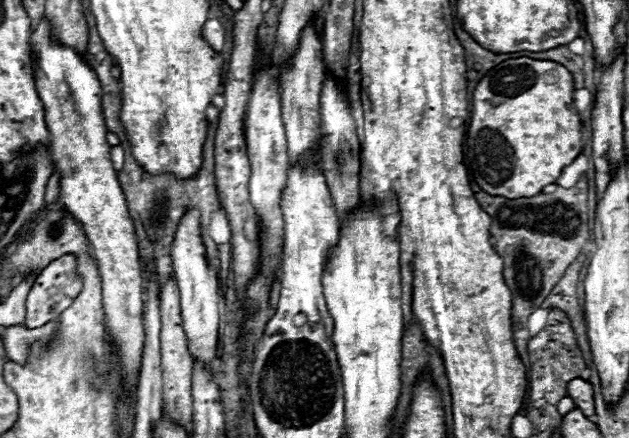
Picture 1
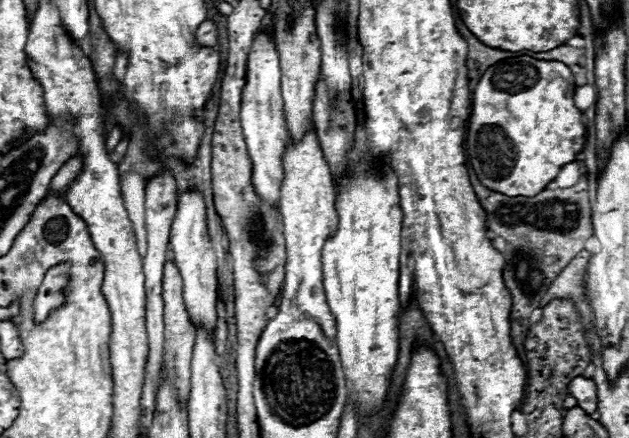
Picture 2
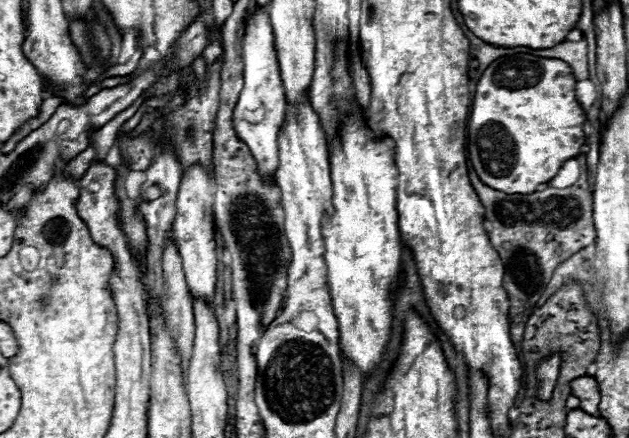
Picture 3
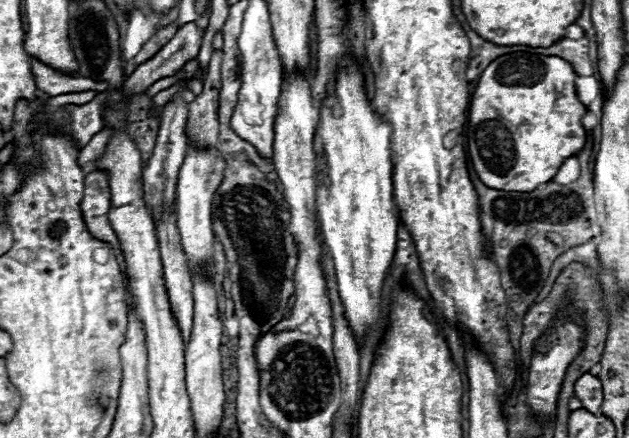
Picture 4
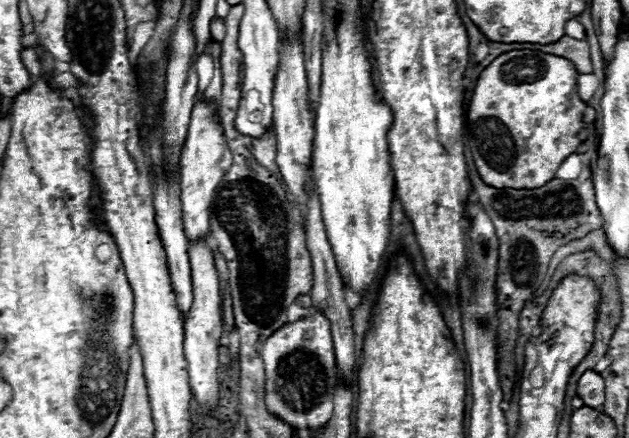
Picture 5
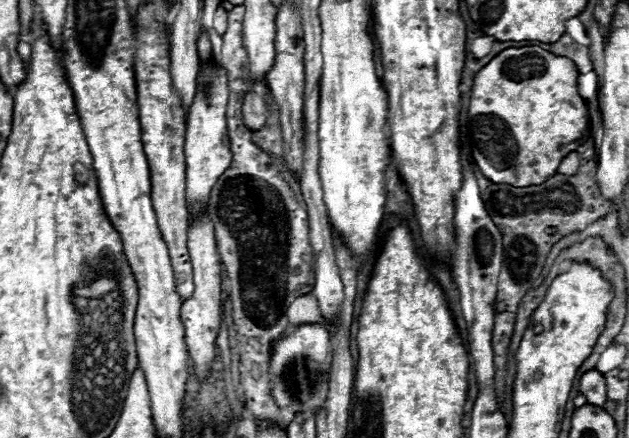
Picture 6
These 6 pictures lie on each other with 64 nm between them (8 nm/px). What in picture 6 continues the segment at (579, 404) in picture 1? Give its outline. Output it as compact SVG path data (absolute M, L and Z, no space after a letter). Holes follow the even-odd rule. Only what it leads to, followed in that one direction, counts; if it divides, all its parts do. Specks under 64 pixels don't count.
M588 370L580 378L580 394L592 406L604 406L606 402L606 380L598 370Z

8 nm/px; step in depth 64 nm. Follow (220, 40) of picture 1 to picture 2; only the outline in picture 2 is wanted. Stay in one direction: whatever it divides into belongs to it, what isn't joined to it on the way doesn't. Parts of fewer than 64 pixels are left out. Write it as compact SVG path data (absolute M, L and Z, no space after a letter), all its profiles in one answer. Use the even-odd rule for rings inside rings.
M206 20L198 26L196 30L196 38L202 46L212 46L216 48L218 46L218 30L216 30L216 24L212 20Z

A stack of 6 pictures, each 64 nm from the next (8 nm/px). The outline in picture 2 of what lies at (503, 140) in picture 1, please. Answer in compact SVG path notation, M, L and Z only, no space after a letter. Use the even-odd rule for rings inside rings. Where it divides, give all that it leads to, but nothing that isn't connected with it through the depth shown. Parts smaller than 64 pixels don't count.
M530 56L506 58L484 72L472 96L468 134L464 140L468 162L482 186L506 196L534 196L558 176L564 164L576 160L584 148L584 126L582 112L574 106L574 88L570 68L554 60L536 60Z

